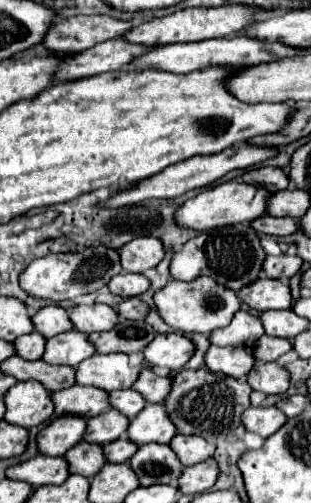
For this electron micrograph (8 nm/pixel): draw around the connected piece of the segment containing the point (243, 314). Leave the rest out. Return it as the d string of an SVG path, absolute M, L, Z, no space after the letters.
M238 311L228 327L210 333L210 343L212 345L222 345L222 347L224 345L234 345L234 347L252 349L254 343L262 335L264 335L262 321L248 311Z

